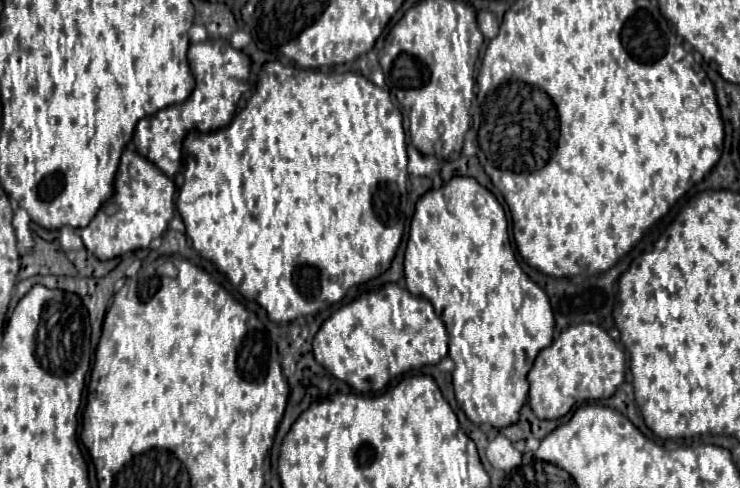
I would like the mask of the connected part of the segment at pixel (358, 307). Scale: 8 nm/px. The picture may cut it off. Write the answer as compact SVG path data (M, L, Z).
M387 283L377 291L363 293L355 301L341 305L317 331L313 339L313 353L333 377L349 383L359 393L383 391L397 375L423 367L437 365L447 355L447 331L441 317L433 311L433 305L425 297L415 297L397 283Z

